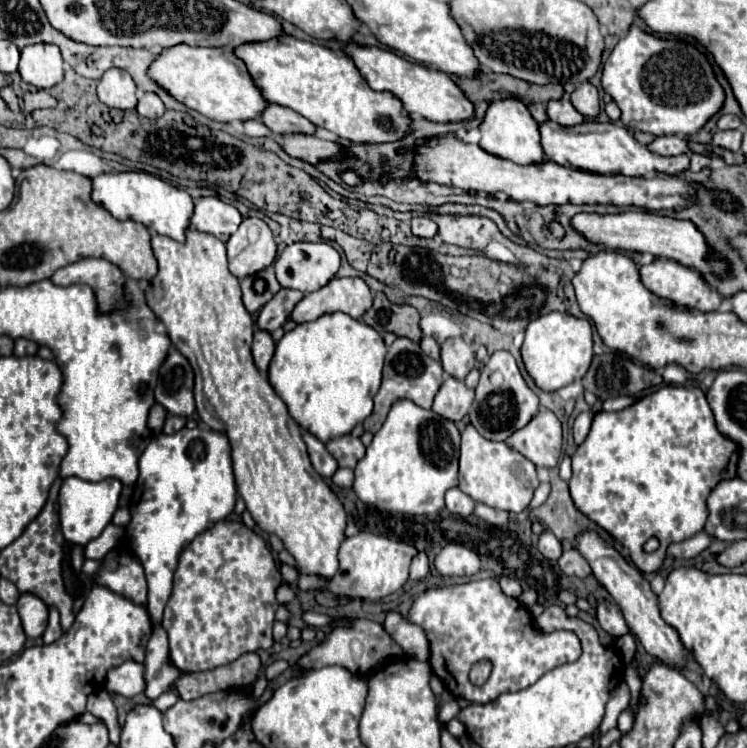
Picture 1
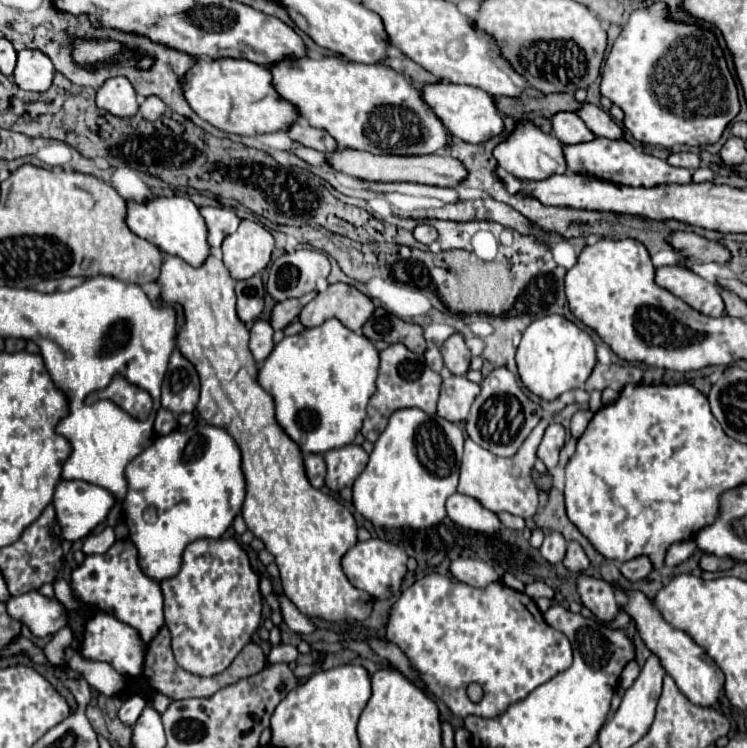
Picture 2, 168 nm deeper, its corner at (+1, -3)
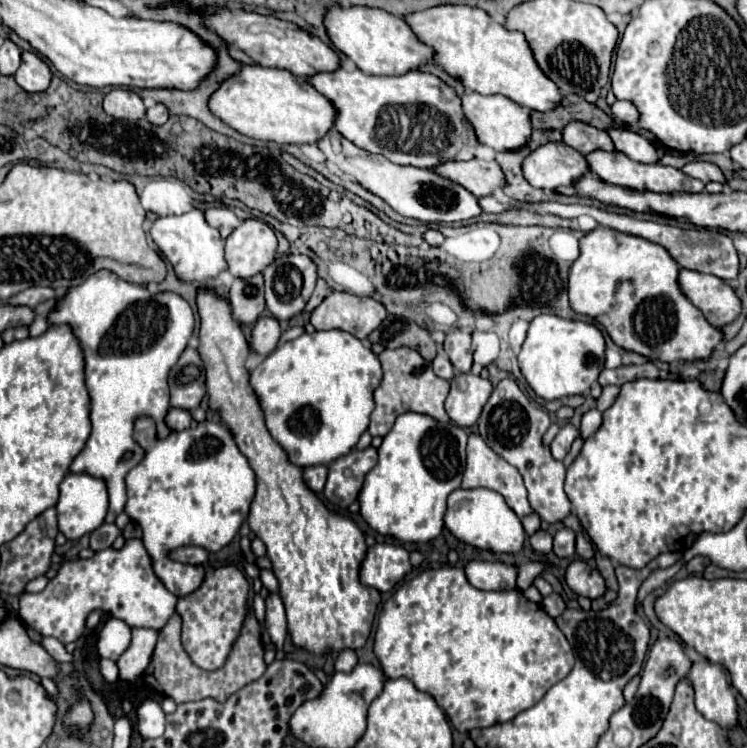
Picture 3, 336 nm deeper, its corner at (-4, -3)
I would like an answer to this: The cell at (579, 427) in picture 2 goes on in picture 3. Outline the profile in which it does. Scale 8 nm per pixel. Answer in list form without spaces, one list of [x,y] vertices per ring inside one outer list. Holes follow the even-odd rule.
[[[590,410],[582,416],[582,424],[580,424],[580,436],[588,438],[590,434],[594,434],[602,424],[602,414],[598,410]]]

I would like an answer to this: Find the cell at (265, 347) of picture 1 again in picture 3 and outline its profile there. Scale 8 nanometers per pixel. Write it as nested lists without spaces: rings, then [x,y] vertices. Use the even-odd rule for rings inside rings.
[[[260,316],[252,328],[252,348],[260,356],[268,356],[280,340],[280,326],[278,320],[272,316]]]

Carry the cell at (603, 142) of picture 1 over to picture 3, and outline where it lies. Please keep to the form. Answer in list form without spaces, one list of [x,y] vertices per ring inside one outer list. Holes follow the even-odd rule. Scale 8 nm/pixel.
[[[596,150],[594,154],[588,154],[586,160],[588,160],[590,170],[594,174],[598,174],[608,184],[616,184],[616,186],[624,186],[624,188],[632,188],[632,190],[650,190],[650,192],[660,192],[660,194],[672,194],[672,192],[696,194],[696,192],[704,192],[704,182],[698,182],[698,180],[686,176],[678,168],[664,166],[664,164],[640,164],[640,162],[630,160],[622,152],[606,154],[602,150]]]

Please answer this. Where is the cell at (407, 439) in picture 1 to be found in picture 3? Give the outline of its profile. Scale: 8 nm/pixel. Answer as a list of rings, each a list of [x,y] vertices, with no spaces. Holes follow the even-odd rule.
[[[406,412],[396,418],[394,428],[384,436],[382,446],[378,448],[378,462],[368,472],[362,492],[358,496],[360,514],[368,526],[382,536],[394,536],[400,542],[430,542],[444,528],[446,498],[450,492],[460,488],[464,466],[466,466],[466,432],[454,422],[438,422],[430,416]]]

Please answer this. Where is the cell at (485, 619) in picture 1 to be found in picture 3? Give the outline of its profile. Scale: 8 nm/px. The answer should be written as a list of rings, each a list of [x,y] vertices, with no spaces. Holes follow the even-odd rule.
[[[458,566],[426,570],[426,572],[418,574],[416,578],[404,582],[384,602],[382,612],[378,616],[378,628],[376,628],[376,634],[374,634],[374,654],[380,660],[380,668],[382,668],[386,678],[408,678],[420,692],[428,692],[430,696],[434,696],[434,700],[438,702],[438,706],[442,706],[442,710],[448,714],[452,726],[458,732],[470,732],[474,728],[488,728],[488,726],[512,720],[516,714],[532,708],[548,692],[548,688],[554,686],[556,682],[560,682],[562,678],[566,678],[570,674],[572,666],[574,666],[574,652],[572,652],[566,636],[560,632],[556,622],[542,610],[540,604],[530,602],[520,590],[506,590],[506,592],[478,590],[466,580],[464,568],[458,568]]]

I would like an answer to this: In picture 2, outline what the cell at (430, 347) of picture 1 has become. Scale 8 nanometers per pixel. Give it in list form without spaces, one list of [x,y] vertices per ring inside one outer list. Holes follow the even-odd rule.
[[[429,344],[429,346],[427,346],[425,360],[427,360],[427,364],[429,364],[433,370],[441,372],[441,368],[443,368],[443,358],[441,358],[441,352],[439,352],[439,348],[437,348],[435,344]]]

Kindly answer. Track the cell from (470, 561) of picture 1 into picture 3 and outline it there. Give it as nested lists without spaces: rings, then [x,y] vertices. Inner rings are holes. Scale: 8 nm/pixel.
[[[470,562],[466,578],[480,590],[514,590],[518,568],[504,562]]]

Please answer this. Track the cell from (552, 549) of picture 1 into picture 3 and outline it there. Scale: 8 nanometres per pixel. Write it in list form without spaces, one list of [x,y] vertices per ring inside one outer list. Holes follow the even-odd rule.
[[[562,528],[558,530],[558,534],[554,536],[554,554],[560,558],[574,558],[574,532],[570,528]]]

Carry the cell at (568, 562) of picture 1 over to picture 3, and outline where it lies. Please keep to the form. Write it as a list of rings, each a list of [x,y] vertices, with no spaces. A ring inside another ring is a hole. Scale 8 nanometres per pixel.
[[[578,534],[576,536],[576,554],[584,560],[590,560],[594,556],[594,550],[592,550],[592,544],[590,540],[584,536],[584,534]]]

